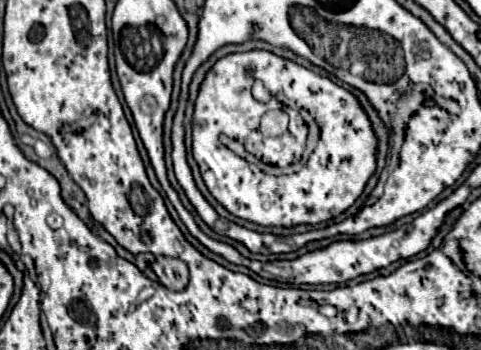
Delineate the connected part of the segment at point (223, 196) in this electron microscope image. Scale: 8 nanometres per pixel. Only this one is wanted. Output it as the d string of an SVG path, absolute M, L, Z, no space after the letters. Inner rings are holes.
M247 51L247 53L233 53L233 55L219 59L207 73L207 77L199 89L195 113L193 113L193 157L201 169L201 175L207 183L209 191L229 213L233 213L241 219L253 221L257 225L265 225L265 227L293 227L293 225L301 225L301 223L317 225L317 223L329 221L333 217L339 217L363 193L365 183L375 173L375 167L377 167L377 137L375 137L371 123L369 123L367 115L363 113L359 101L347 89L335 85L327 77L321 77L321 75L317 75L289 59L281 59L269 51ZM255 79L263 81L263 85L267 85L267 89L273 97L283 93L297 107L307 109L321 127L321 137L319 137L317 147L307 159L307 165L299 173L291 173L291 175L265 173L261 167L241 159L239 155L235 155L229 147L225 147L219 141L219 133L225 133L227 137L243 143L249 153L259 155L264 164L276 167L291 165L301 157L308 127L295 109L283 106L289 116L288 129L283 137L271 139L271 137L263 137L259 133L259 119L263 115L263 105L257 99L253 99L249 93Z

